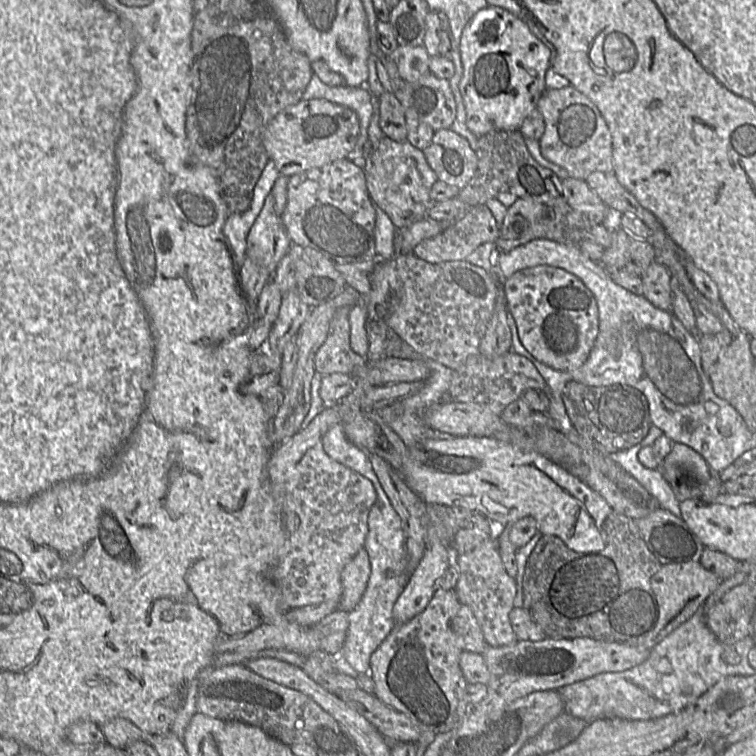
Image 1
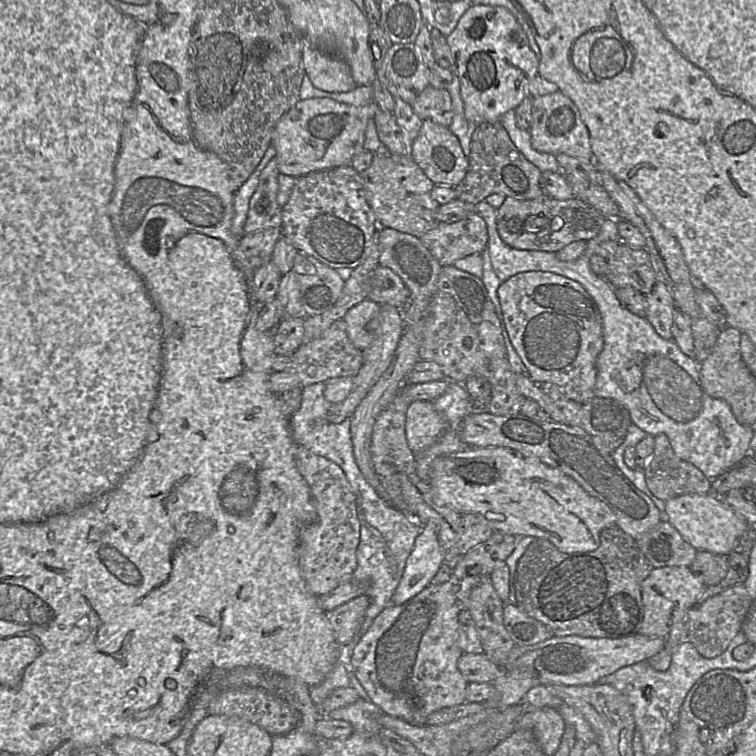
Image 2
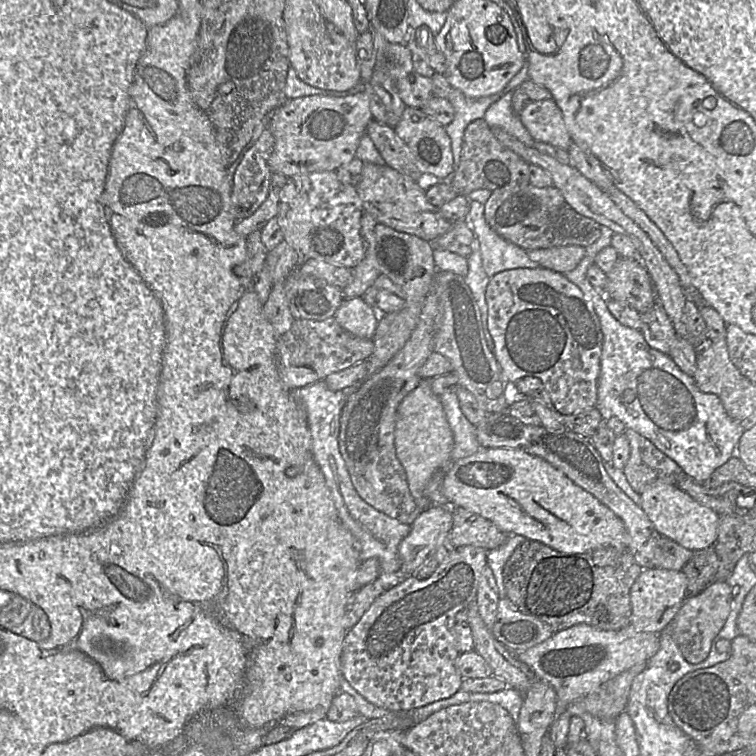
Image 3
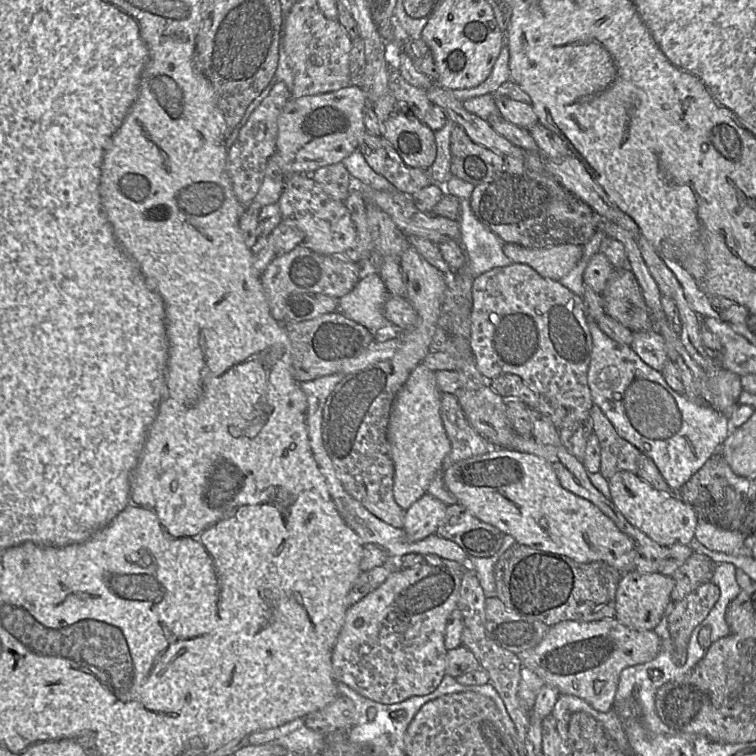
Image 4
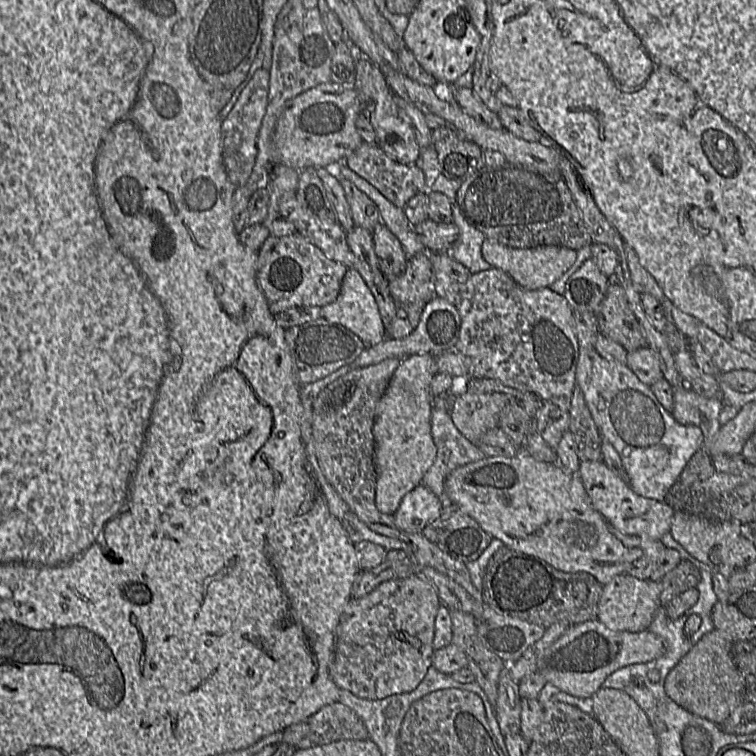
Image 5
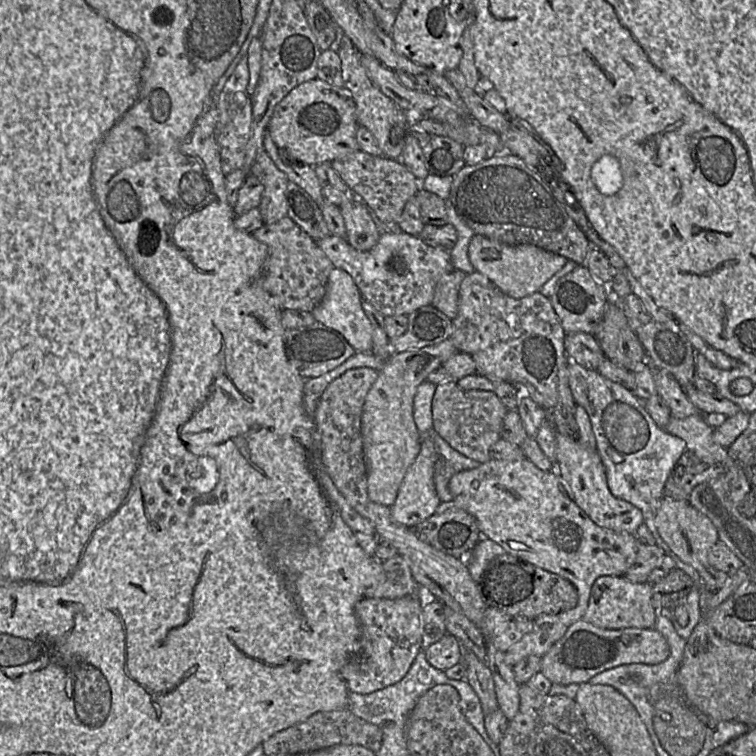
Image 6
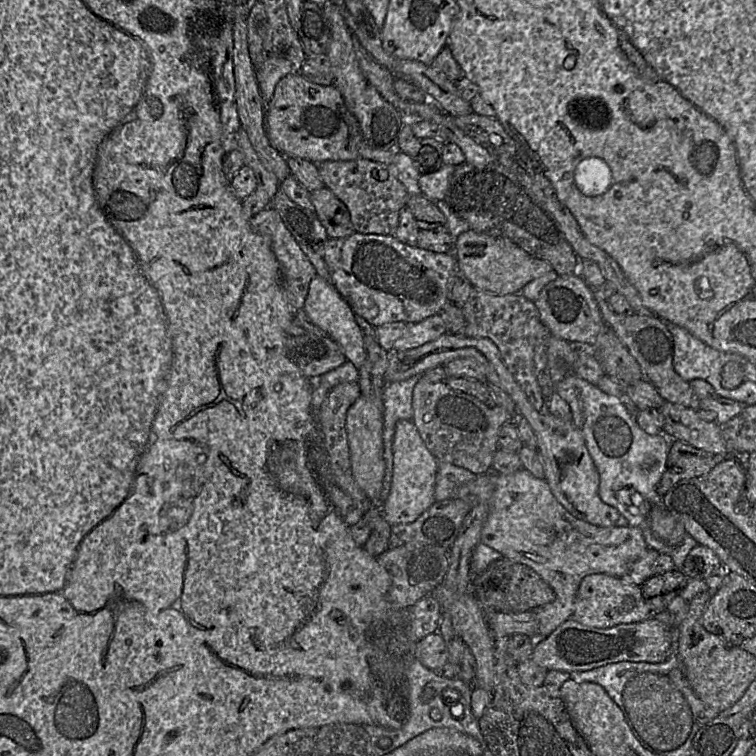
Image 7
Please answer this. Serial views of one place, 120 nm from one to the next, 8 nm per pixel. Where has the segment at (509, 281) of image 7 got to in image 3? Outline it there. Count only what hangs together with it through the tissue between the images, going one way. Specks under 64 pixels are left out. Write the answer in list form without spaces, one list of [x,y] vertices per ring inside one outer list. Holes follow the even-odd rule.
[[[568,245],[527,251],[528,257],[541,267],[565,274],[573,270],[582,260],[585,247]]]

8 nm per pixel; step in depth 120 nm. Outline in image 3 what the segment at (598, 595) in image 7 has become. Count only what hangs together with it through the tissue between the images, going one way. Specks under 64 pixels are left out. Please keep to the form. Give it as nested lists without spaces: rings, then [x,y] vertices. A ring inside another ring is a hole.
[[[643,569],[630,590],[630,625],[638,631],[659,634],[675,617],[687,596],[687,578],[682,571]]]

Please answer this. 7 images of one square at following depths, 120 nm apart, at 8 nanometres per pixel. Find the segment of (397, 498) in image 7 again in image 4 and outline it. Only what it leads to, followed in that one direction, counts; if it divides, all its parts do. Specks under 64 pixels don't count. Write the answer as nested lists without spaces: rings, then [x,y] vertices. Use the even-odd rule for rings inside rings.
[[[426,493],[406,510],[402,529],[410,542],[418,542],[435,535],[446,516],[447,505]]]

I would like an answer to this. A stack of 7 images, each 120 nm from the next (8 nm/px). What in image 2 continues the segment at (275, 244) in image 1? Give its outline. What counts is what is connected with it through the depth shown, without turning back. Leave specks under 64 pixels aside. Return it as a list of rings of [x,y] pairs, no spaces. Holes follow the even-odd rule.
[[[275,157],[269,161],[259,176],[259,183],[249,200],[244,233],[266,228],[281,228],[282,207],[277,203],[278,177]]]

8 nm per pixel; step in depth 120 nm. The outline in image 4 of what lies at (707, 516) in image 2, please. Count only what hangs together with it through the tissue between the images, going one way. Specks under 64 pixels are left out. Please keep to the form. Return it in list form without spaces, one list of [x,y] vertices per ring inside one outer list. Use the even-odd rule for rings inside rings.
[[[617,471],[608,479],[609,499],[626,520],[659,545],[671,547],[675,544],[689,545],[699,521],[695,511],[678,499],[674,492],[663,493],[653,488],[636,473]]]

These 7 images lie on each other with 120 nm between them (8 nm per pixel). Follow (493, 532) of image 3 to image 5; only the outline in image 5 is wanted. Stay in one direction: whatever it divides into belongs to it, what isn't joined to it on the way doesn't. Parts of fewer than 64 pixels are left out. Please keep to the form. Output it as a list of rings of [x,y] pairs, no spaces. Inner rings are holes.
[[[457,504],[443,506],[441,512],[440,518],[428,525],[421,534],[453,558],[463,562],[477,559],[488,547],[493,537]]]

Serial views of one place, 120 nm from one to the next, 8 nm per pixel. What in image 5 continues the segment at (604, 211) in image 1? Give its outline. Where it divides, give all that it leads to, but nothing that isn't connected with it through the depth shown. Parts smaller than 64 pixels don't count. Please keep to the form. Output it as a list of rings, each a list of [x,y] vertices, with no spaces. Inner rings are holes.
[[[510,163],[500,168],[482,168],[462,181],[456,202],[465,219],[486,238],[509,247],[563,246],[578,251],[593,243],[582,215],[559,171],[556,175],[541,175],[538,171]]]

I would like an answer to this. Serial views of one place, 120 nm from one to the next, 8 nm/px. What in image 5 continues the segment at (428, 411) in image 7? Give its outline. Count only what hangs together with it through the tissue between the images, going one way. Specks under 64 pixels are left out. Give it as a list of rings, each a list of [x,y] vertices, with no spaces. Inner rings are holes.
[[[466,393],[450,404],[450,416],[459,432],[478,446],[482,436],[498,426],[501,410],[509,403],[509,396],[493,393]]]

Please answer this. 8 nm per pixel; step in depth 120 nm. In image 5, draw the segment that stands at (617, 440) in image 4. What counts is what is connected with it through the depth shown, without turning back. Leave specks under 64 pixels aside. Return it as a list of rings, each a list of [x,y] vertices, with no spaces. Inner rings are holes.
[[[577,384],[573,390],[568,414],[568,431],[573,435],[581,460],[602,461],[603,438]]]

